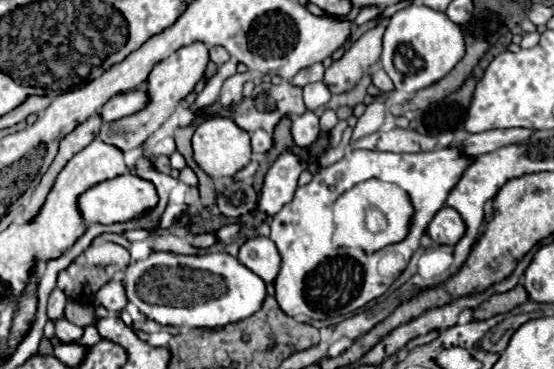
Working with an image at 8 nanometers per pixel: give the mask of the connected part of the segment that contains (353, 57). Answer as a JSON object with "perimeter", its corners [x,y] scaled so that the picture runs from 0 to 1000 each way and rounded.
{"perimeter":[[[693,65],[668,76],[621,141],[614,163],[599,168],[599,179],[585,201],[585,228],[599,255],[635,244],[650,222],[653,201],[686,163],[693,81]]]}

